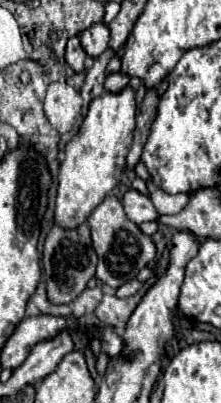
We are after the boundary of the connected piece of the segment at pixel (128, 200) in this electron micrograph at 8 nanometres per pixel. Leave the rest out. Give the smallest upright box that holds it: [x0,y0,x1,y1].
[123,190,159,224]

